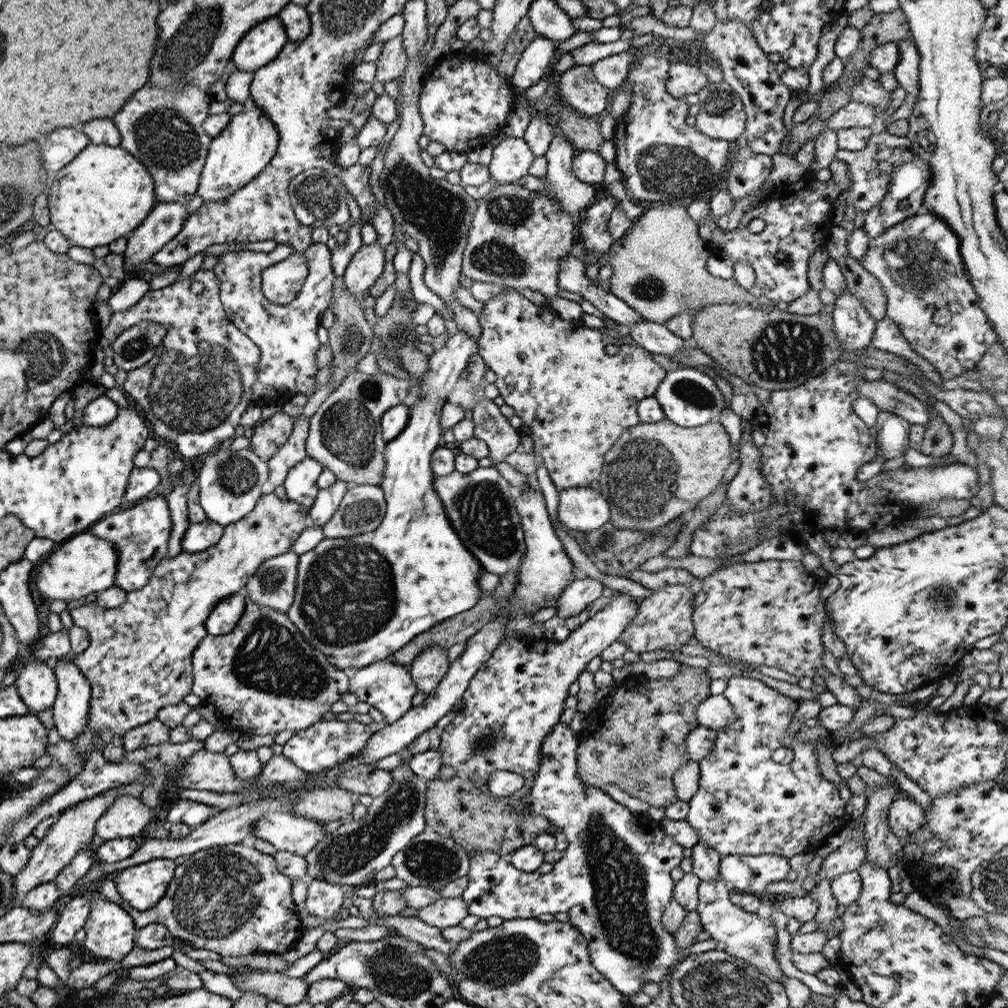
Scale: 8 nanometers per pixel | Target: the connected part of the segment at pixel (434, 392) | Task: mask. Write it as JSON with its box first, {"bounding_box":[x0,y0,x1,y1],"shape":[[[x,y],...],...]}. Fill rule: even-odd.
{"bounding_box":[285,330,483,672],"shape":[[[458,330],[455,334],[447,338],[441,348],[434,350],[433,353],[428,356],[426,371],[422,374],[422,379],[420,380],[418,399],[409,409],[409,421],[405,423],[403,430],[395,435],[395,438],[384,443],[383,456],[385,459],[385,466],[382,474],[382,483],[379,487],[384,494],[386,509],[383,518],[375,527],[375,530],[341,539],[324,538],[311,550],[298,555],[293,600],[285,615],[287,619],[293,623],[293,627],[301,632],[303,641],[307,642],[309,647],[315,648],[315,650],[321,652],[321,655],[324,655],[325,659],[327,659],[327,664],[331,665],[333,668],[337,668],[337,671],[351,672],[352,670],[373,664],[379,660],[384,660],[395,653],[395,651],[399,650],[399,648],[402,648],[407,642],[410,642],[415,636],[421,635],[422,632],[429,631],[433,625],[436,626],[439,622],[452,618],[455,614],[473,608],[473,605],[481,598],[481,594],[483,594],[483,592],[480,592],[478,582],[476,581],[480,572],[483,570],[476,561],[476,558],[465,550],[459,537],[451,530],[450,522],[445,518],[444,508],[441,506],[433,490],[433,474],[429,464],[431,458],[430,454],[438,447],[437,444],[439,444],[443,433],[443,429],[439,426],[442,404],[444,404],[444,400],[447,400],[451,394],[455,382],[459,379],[459,372],[466,367],[469,356],[476,354],[477,341],[478,336],[468,336],[468,334],[465,334],[462,330]]]}

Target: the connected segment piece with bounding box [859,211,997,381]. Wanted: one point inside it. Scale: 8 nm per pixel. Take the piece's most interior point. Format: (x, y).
(916, 261)

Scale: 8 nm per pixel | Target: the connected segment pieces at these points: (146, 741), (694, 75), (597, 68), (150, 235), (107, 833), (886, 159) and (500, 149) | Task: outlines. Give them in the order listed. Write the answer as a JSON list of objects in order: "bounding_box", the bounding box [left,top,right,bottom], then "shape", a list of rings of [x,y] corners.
[{"bounding_box":[122,718,170,752],"shape":[[[156,718],[145,724],[136,726],[122,734],[123,751],[133,752],[146,746],[168,742],[170,728]]]},{"bounding_box":[664,62,709,99],"shape":[[[678,62],[669,65],[664,85],[669,96],[682,99],[687,94],[697,94],[707,83],[709,82],[701,69]]]},{"bounding_box":[590,49,639,89],"shape":[[[631,49],[597,60],[590,65],[593,76],[606,89],[621,88],[625,83],[630,68],[638,59],[639,52]]]},{"bounding_box":[121,202,187,270],"shape":[[[156,202],[153,210],[147,214],[147,218],[135,227],[128,236],[126,236],[126,247],[121,253],[122,266],[124,263],[131,265],[129,270],[133,270],[135,265],[148,262],[150,256],[153,256],[172,236],[179,232],[179,229],[185,222],[187,210],[183,204],[175,204],[175,202]]]},{"bounding_box":[94,795,153,840],"shape":[[[119,795],[96,818],[94,834],[101,840],[116,838],[134,838],[145,827],[151,827],[153,810],[147,807],[141,799],[131,795]]]},{"bounding_box":[833,132,915,212],"shape":[[[886,132],[871,135],[867,145],[859,151],[849,152],[847,150],[838,149],[833,155],[833,160],[841,161],[847,166],[848,174],[851,176],[851,185],[847,194],[847,204],[853,209],[868,212],[869,209],[875,207],[882,198],[882,194],[888,190],[889,175],[895,167],[907,161],[911,161],[911,157],[915,154],[910,149],[909,140],[906,137],[895,137]]]},{"bounding_box":[486,137,534,185],"shape":[[[506,137],[493,147],[491,162],[486,168],[490,179],[499,185],[516,184],[519,178],[527,175],[533,160],[534,156],[523,138]]]}]

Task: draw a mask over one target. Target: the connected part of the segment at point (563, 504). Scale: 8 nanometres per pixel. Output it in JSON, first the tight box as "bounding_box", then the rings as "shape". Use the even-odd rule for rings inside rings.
{"bounding_box":[558,488,610,530],"shape":[[[566,488],[558,492],[558,499],[558,522],[569,530],[593,530],[610,518],[609,505],[598,490]]]}

